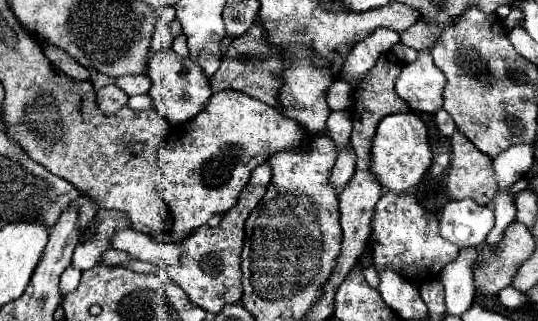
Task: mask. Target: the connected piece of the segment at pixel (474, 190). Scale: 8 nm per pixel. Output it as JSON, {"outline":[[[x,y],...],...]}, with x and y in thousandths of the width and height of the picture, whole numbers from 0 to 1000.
{"outline":[[[861,411],[838,424],[838,511],[827,548],[831,604],[842,623],[879,617],[887,636],[909,636],[924,598],[924,561],[913,530],[913,492],[890,474]]]}

